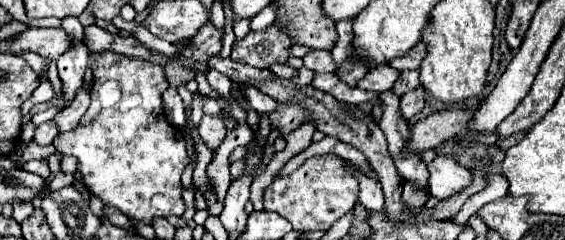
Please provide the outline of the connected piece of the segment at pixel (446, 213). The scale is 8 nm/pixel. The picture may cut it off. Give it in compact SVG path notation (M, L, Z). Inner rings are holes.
M219 54L209 56L209 58L207 58L207 64L209 64L211 68L215 68L217 72L225 74L227 78L235 80L235 82L245 82L245 84L251 84L251 86L259 88L261 92L269 94L269 96L275 98L277 102L297 104L297 106L305 108L305 110L309 112L307 122L311 122L319 132L323 132L323 134L327 134L327 136L335 136L335 138L339 138L341 142L347 142L347 144L351 144L353 148L357 148L361 154L365 154L365 158L367 158L369 164L375 168L375 172L377 172L377 176L379 176L379 182L381 182L381 186L383 186L383 194L385 194L385 210L387 210L387 214L395 216L395 220L399 218L399 220L403 220L403 222L411 222L411 224L419 224L419 222L425 222L425 220L453 220L453 216L455 216L455 214L459 212L459 208L465 204L465 200L467 200L471 194L481 192L481 190L487 186L489 164L485 164L485 166L481 166L481 168L473 166L473 168L471 168L471 172L473 172L473 182L467 186L467 190L463 190L461 194L457 192L455 196L451 196L451 198L439 202L435 208L419 208L419 210L411 210L411 208L407 208L407 206L403 204L401 193L405 180L403 176L397 174L397 168L395 168L395 164L393 164L393 158L391 158L389 152L387 152L387 140L385 140L385 134L379 130L379 125L376 124L373 119L373 106L370 103L355 105L358 110L365 114L363 118L357 120L351 118L349 114L345 114L343 108L337 106L337 100L335 100L333 96L329 96L329 94L325 94L325 92L319 92L319 90L313 88L313 86L297 86L297 84L293 84L291 80L283 80L283 78L275 76L271 70L257 70L257 68L247 66L247 64L239 64L239 62L235 62L235 60L231 60L231 58L221 58Z

